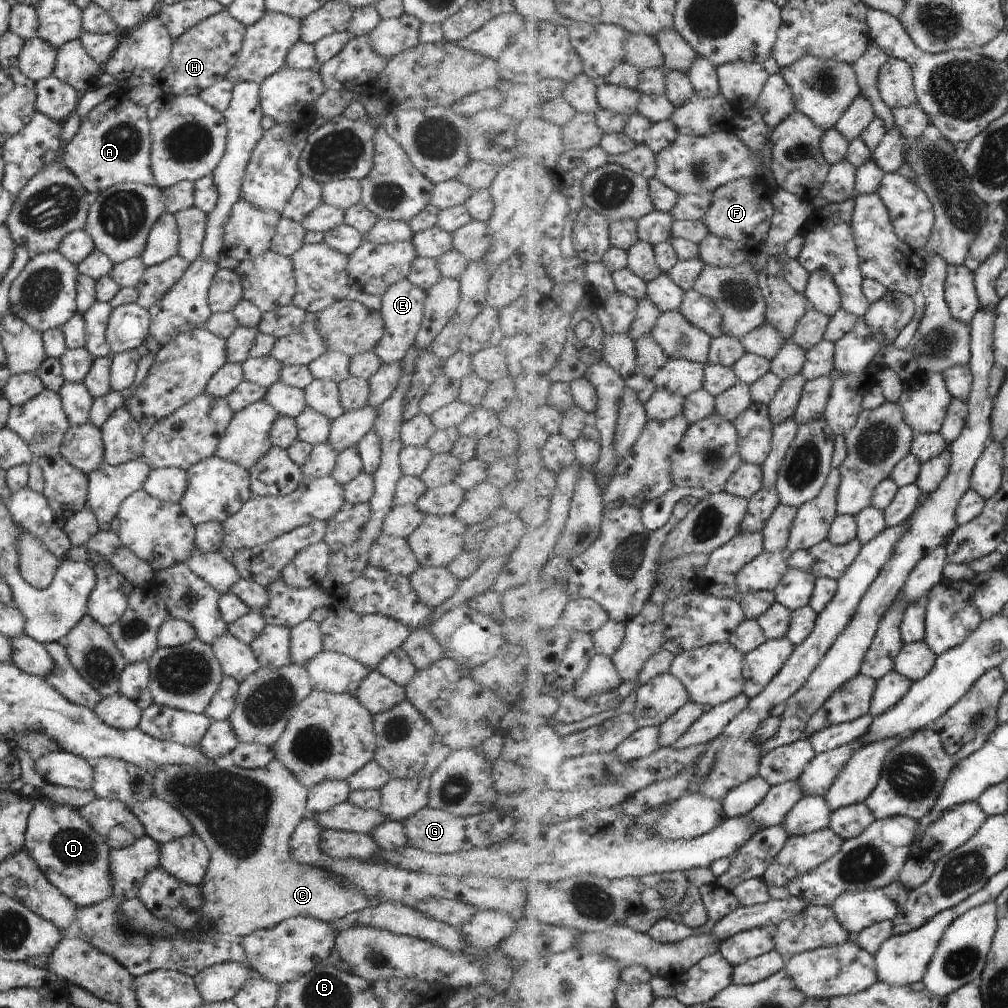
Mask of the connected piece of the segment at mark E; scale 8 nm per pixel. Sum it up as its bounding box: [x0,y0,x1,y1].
[374,279,426,363]

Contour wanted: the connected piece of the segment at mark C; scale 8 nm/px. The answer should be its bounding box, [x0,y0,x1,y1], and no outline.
[151,758,382,939]

